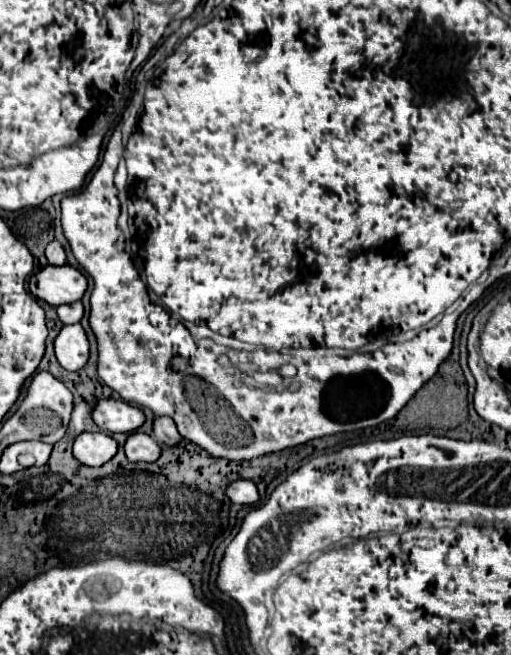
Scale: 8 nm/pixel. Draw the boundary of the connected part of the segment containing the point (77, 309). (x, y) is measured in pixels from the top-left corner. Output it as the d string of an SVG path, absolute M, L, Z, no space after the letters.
M77 301L77 303L71 303L71 305L61 305L61 307L57 307L57 315L65 325L79 323L81 317L83 317L83 303Z

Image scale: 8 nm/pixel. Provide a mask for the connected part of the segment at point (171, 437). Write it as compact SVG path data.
M155 417L153 423L153 437L167 447L175 447L181 443L181 435L177 431L177 425L169 417Z

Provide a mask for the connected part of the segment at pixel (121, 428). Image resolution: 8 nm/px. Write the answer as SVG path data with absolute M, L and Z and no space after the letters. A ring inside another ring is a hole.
M103 399L93 411L93 421L99 425L99 429L109 433L133 433L145 423L145 415L135 405Z

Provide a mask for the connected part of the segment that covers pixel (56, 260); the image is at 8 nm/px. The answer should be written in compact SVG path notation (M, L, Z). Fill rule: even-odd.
M51 241L45 249L45 255L47 255L47 261L51 265L63 265L65 263L65 249L61 247L59 241Z

